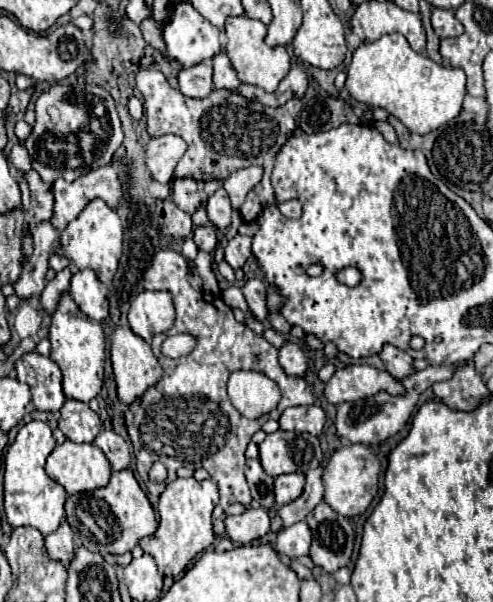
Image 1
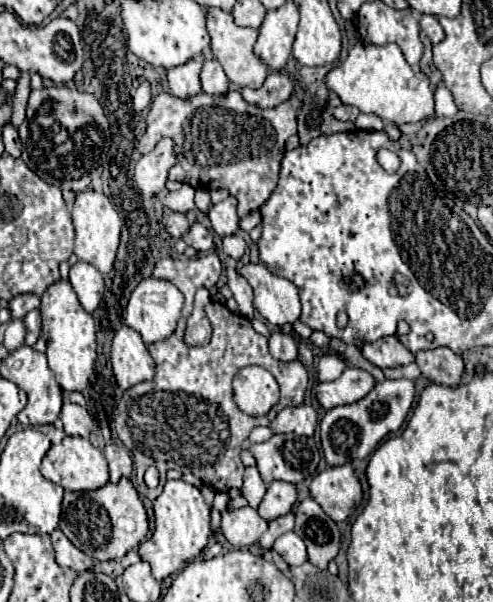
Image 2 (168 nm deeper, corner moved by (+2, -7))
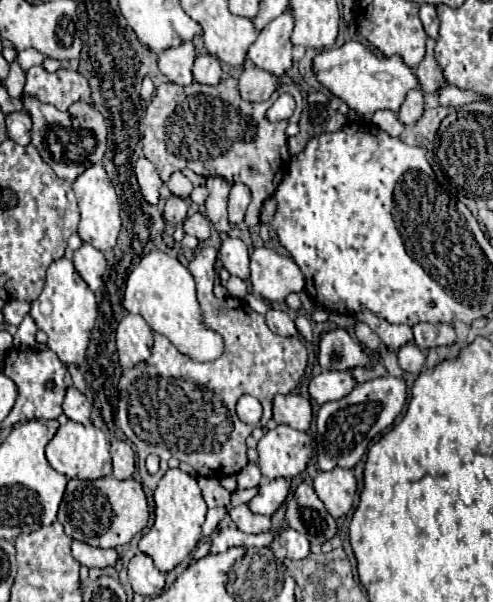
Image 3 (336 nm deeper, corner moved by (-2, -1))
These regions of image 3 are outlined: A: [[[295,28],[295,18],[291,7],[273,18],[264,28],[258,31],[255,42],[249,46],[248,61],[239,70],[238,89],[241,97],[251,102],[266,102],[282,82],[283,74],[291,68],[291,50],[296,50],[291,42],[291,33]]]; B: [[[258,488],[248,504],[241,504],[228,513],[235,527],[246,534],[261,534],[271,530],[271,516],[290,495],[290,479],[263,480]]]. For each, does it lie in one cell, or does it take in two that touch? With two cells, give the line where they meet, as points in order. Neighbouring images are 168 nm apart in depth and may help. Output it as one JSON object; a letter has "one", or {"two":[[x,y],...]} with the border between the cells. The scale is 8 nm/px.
{"A":{"two":[[248,61],[265,69],[281,78]]},"B":{"two":[[248,504],[248,507],[254,513],[261,513],[270,517]]}}

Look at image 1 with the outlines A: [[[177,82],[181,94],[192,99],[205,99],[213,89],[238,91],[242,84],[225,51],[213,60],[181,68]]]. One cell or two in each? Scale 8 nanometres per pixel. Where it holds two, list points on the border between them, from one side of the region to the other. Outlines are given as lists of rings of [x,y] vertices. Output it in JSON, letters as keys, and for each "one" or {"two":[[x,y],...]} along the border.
{"A":{"two":[[212,60],[212,83],[216,88]]}}

